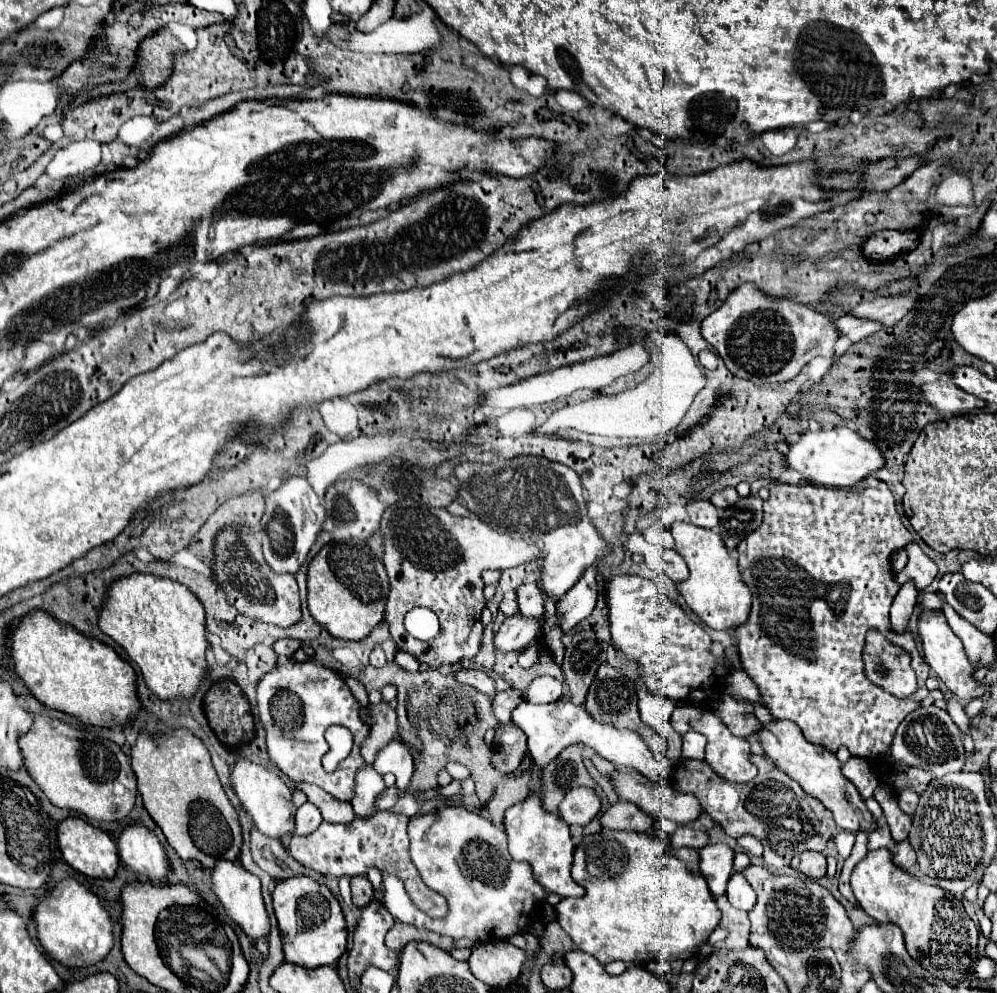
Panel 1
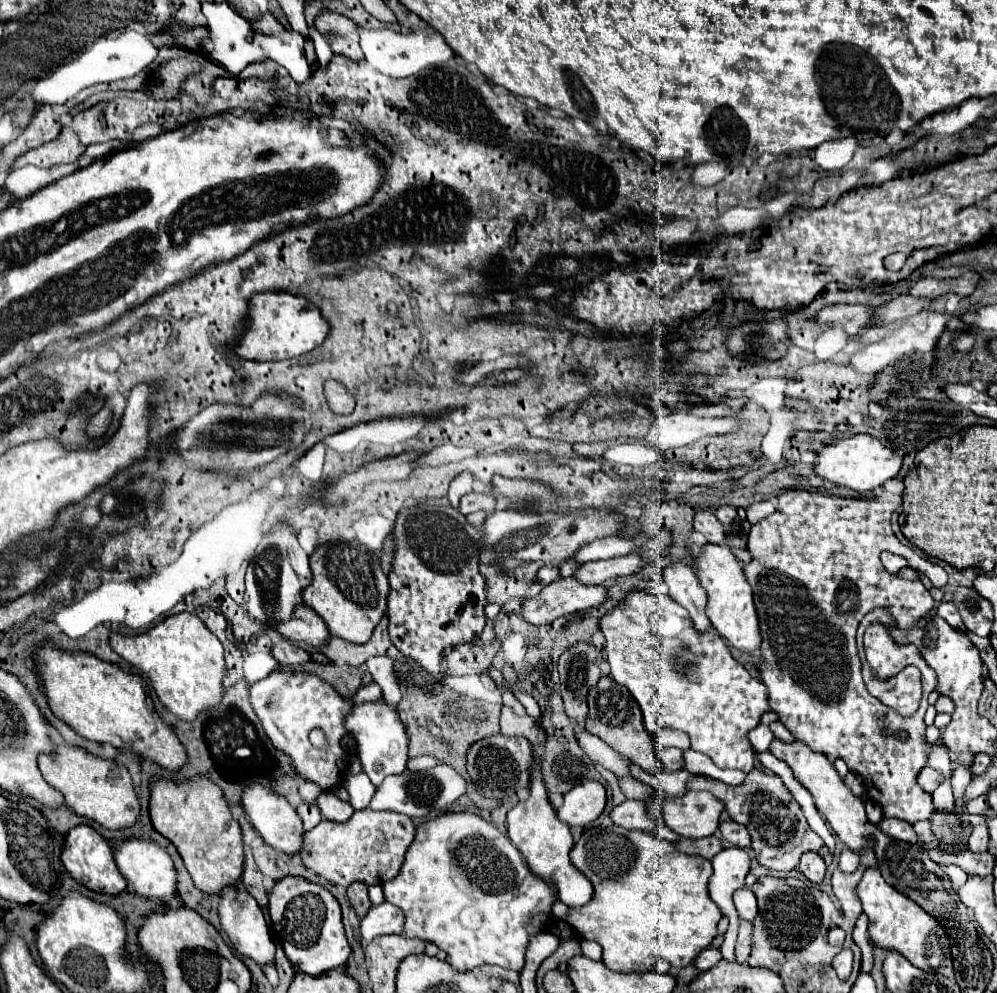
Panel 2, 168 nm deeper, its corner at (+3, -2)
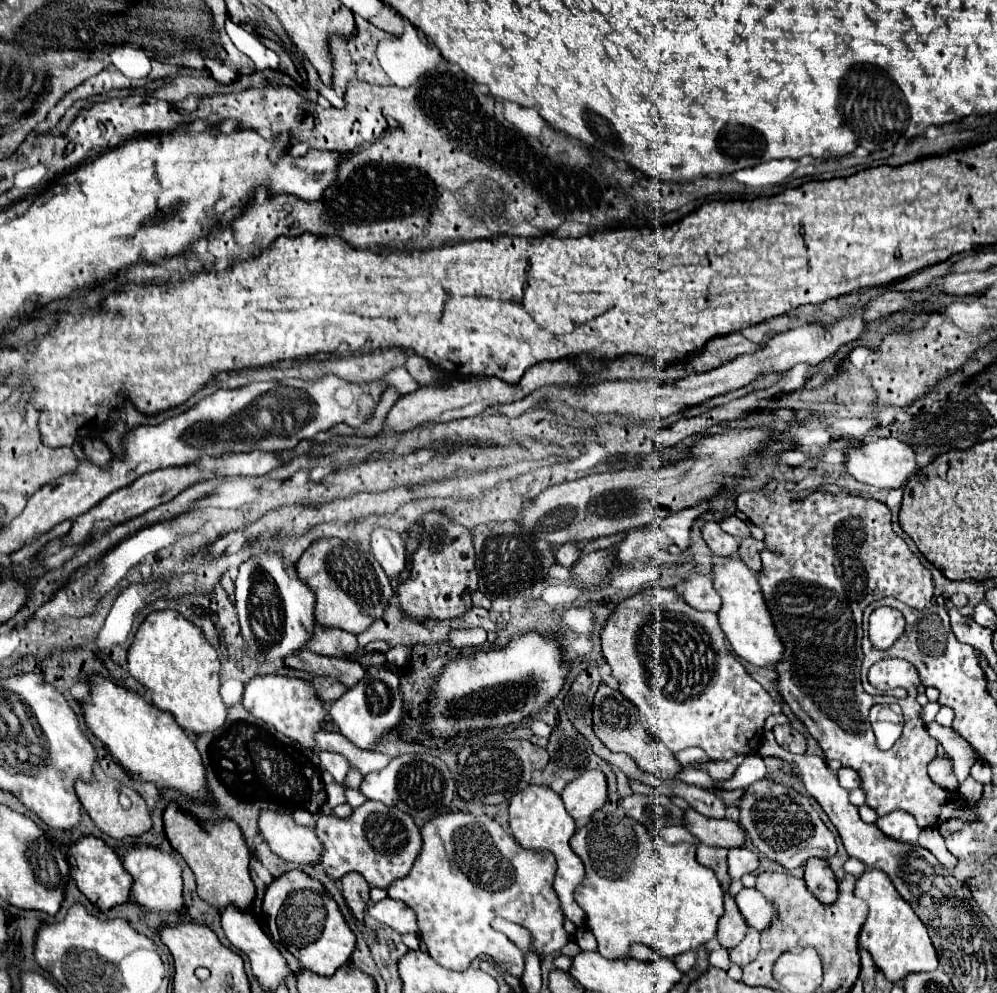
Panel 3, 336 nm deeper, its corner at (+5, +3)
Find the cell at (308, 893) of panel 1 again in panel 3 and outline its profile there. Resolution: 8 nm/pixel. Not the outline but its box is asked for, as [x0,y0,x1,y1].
[262,871,356,975]

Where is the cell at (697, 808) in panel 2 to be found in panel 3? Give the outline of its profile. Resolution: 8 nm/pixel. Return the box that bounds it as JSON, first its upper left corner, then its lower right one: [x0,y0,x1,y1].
[684,807,744,847]

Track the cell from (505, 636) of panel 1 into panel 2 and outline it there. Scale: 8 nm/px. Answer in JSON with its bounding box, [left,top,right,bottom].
[522,578,608,624]

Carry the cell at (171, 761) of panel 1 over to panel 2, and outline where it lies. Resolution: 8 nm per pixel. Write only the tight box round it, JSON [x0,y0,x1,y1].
[150,778,244,894]

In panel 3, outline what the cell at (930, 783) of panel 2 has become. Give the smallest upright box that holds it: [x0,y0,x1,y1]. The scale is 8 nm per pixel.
[928,759,958,791]

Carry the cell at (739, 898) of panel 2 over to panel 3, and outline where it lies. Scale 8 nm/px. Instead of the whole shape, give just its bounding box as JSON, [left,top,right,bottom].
[736,889,774,931]

